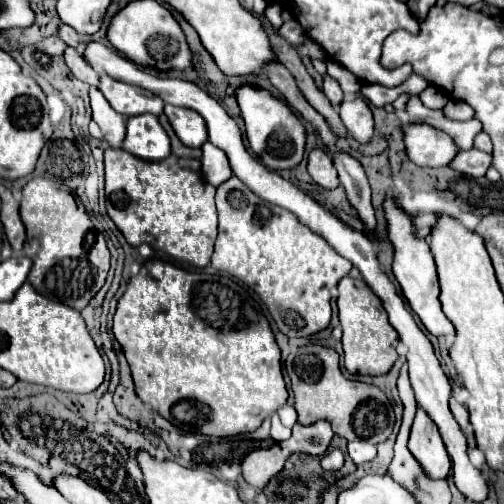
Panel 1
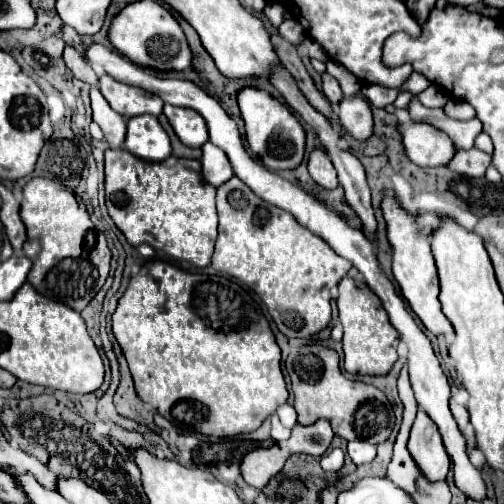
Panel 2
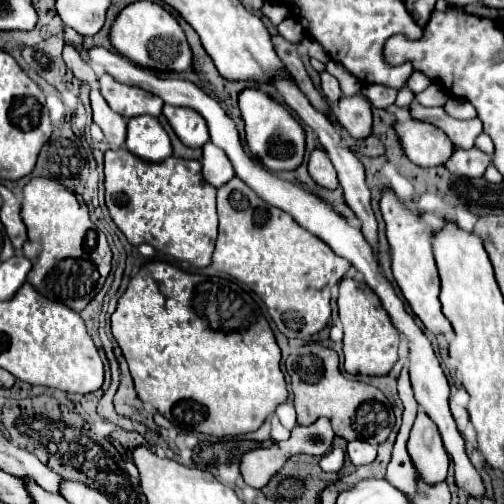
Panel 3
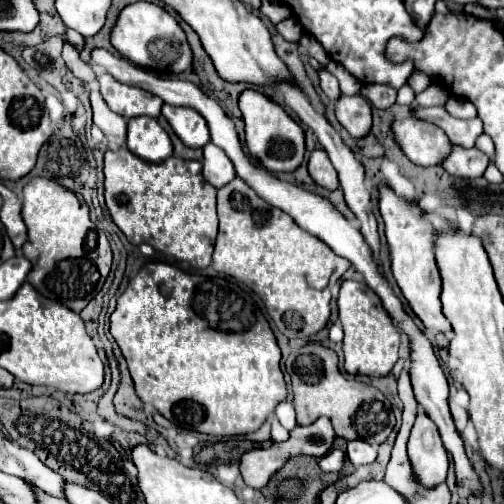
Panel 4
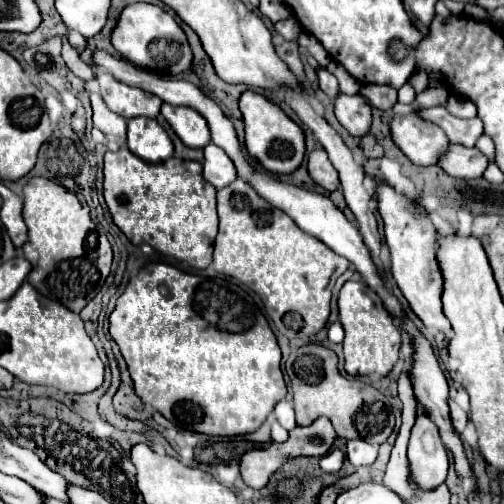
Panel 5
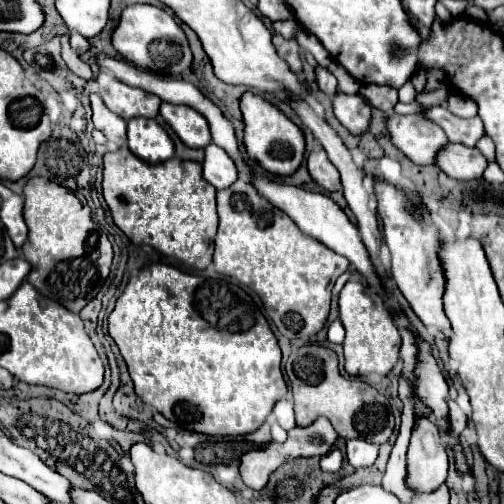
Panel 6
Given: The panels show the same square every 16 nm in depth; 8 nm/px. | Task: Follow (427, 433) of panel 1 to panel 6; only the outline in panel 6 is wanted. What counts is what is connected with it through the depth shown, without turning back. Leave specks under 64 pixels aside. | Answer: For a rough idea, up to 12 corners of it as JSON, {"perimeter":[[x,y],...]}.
{"perimeter":[[426,418],[412,430],[406,484],[434,492],[446,482],[440,430]]}

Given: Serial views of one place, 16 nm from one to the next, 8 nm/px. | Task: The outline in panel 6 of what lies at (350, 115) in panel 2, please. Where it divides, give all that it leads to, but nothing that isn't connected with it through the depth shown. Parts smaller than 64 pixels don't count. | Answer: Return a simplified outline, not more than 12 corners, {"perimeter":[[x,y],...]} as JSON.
{"perimeter":[[336,92],[334,116],[352,132],[370,124],[370,104]]}

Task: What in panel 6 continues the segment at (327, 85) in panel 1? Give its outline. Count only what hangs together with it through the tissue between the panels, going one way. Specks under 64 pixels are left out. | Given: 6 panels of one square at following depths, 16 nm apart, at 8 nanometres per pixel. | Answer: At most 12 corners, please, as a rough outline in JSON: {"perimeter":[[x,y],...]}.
{"perimeter":[[316,66],[318,88],[334,96],[336,78],[324,68]]}

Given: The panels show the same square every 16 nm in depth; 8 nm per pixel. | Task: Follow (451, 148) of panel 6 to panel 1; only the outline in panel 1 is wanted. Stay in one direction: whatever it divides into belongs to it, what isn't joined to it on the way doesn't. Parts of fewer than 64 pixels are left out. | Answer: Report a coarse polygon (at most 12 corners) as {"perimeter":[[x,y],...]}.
{"perimeter":[[458,150],[448,166],[466,176],[484,176],[490,154]]}

